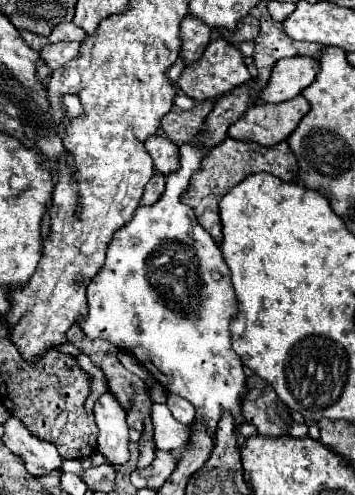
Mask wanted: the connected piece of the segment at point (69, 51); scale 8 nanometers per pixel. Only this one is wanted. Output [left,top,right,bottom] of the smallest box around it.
[41,43,81,69]

